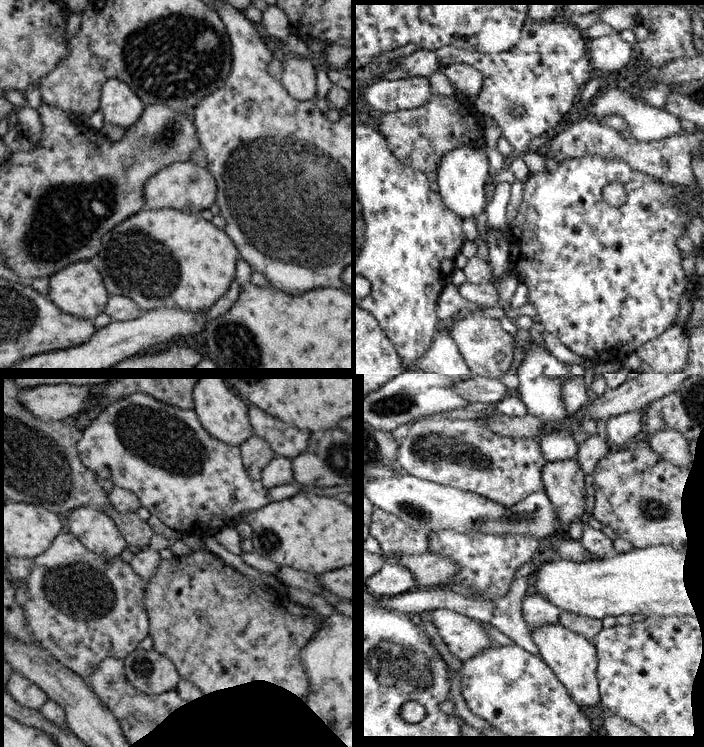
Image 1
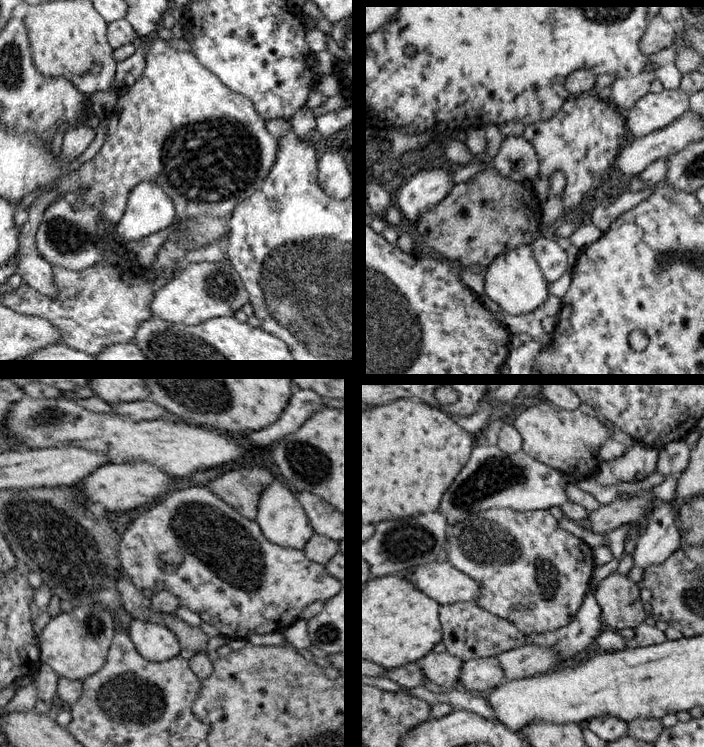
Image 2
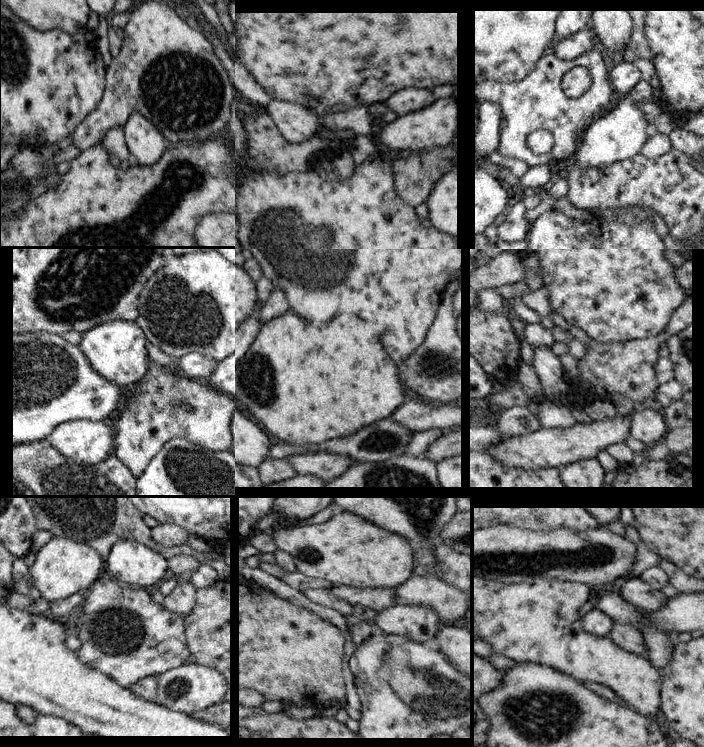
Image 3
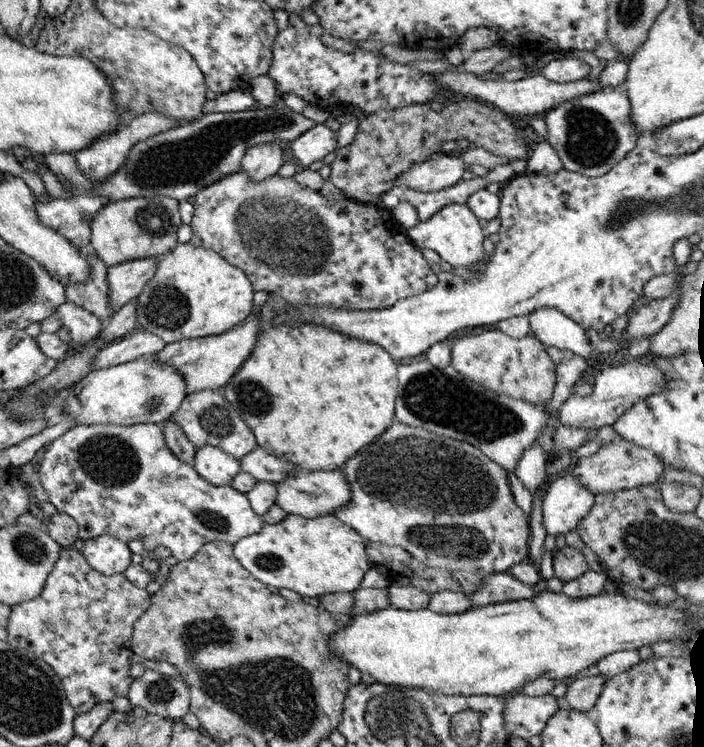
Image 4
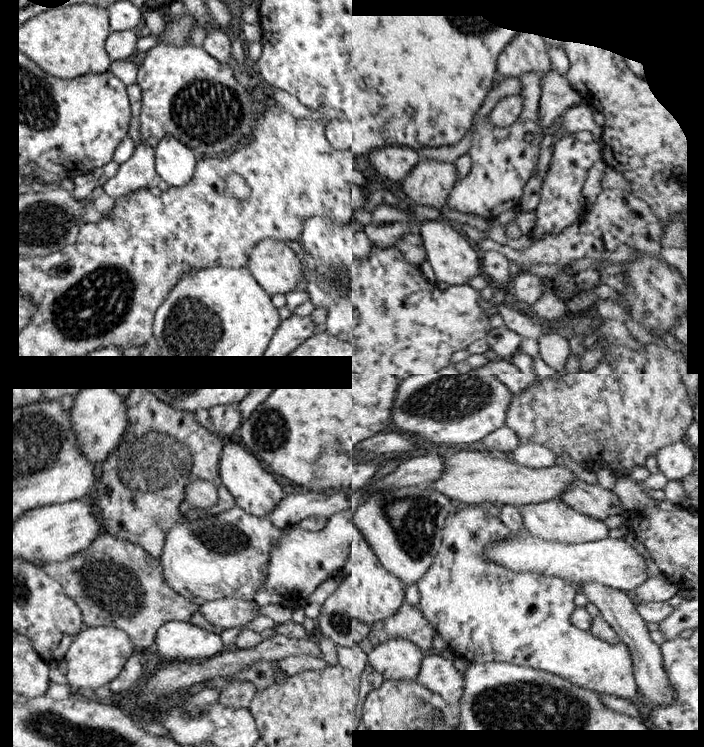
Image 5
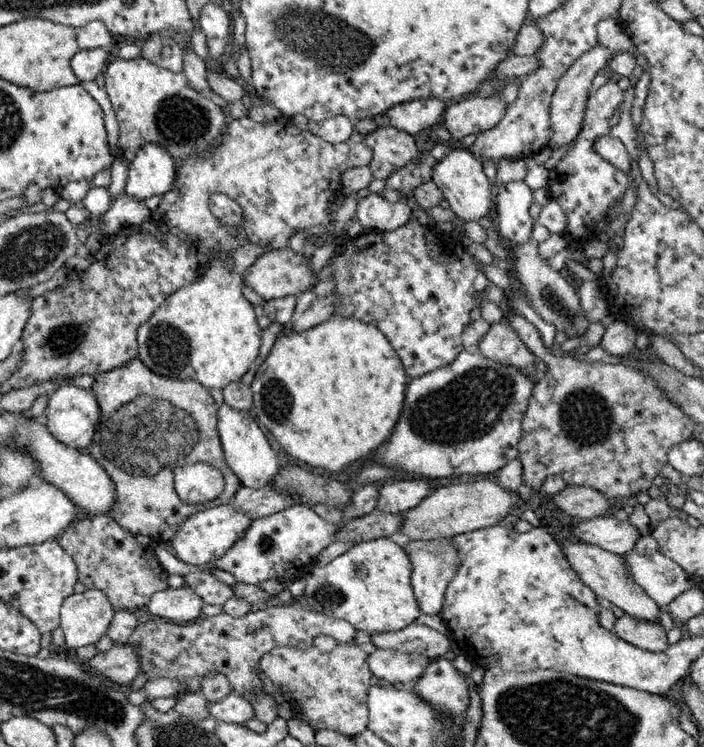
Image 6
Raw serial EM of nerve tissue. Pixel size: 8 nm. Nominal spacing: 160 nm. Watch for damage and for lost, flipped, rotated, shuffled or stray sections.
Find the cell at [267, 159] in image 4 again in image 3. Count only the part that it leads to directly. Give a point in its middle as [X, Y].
[295, 124]

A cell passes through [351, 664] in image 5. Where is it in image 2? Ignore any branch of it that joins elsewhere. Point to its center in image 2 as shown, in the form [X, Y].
[444, 670]

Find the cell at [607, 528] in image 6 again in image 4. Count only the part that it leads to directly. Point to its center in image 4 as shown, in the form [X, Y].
[447, 505]

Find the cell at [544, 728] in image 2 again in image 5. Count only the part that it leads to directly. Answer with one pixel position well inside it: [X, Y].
[439, 677]

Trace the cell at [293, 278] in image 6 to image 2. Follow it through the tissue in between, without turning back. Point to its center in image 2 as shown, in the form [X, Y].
[208, 290]

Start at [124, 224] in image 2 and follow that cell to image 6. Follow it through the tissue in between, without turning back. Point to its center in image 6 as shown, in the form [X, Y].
[151, 173]

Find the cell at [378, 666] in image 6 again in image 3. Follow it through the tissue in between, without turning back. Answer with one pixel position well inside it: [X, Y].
[416, 622]

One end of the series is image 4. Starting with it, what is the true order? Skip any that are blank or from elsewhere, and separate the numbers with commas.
4, 2, 1, 3, 5, 6

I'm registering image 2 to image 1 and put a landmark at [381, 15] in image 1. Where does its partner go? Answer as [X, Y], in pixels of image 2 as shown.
[429, 98]

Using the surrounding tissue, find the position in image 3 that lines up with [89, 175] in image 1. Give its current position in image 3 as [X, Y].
[115, 219]

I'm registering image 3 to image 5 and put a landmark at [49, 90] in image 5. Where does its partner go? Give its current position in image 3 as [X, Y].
[27, 44]

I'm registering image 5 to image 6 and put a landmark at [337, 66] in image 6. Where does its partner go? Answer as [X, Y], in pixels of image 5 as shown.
[342, 66]

